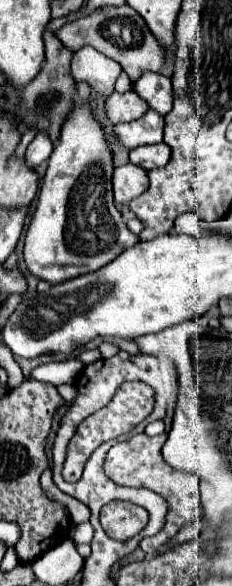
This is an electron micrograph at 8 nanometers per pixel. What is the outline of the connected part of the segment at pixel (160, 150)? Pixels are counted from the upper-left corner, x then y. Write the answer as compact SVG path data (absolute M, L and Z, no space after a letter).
M165 143L141 145L141 147L131 149L129 159L131 159L131 163L135 163L135 165L147 169L147 171L151 171L155 167L167 165L167 161L171 159L171 149Z

